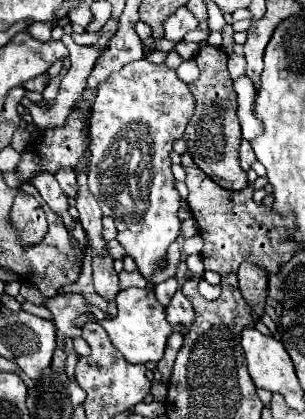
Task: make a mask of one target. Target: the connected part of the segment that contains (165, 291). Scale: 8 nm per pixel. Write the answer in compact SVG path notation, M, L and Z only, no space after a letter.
M171 277L171 279L165 279L163 283L157 283L155 287L153 287L153 291L155 291L155 297L157 297L157 301L161 303L161 305L169 305L169 301L171 301L171 297L173 297L173 293L179 289L179 285L177 285L177 279L175 277Z

